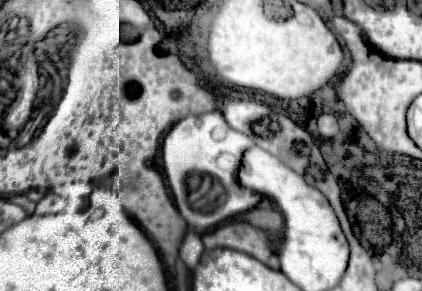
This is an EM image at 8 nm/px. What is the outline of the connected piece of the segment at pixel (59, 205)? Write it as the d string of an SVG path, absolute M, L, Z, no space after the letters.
M46 194L38 204L36 204L36 212L34 214L56 214L64 210L64 198L56 196L56 194Z

